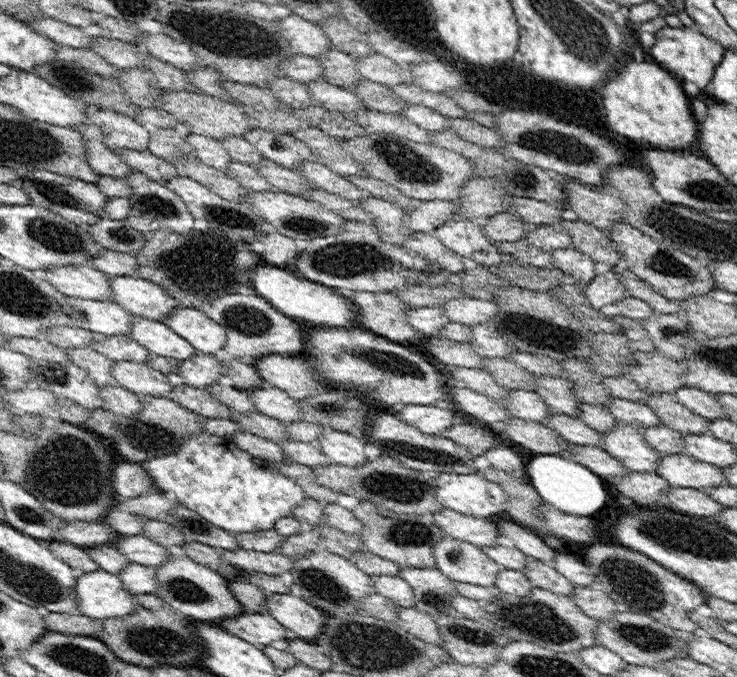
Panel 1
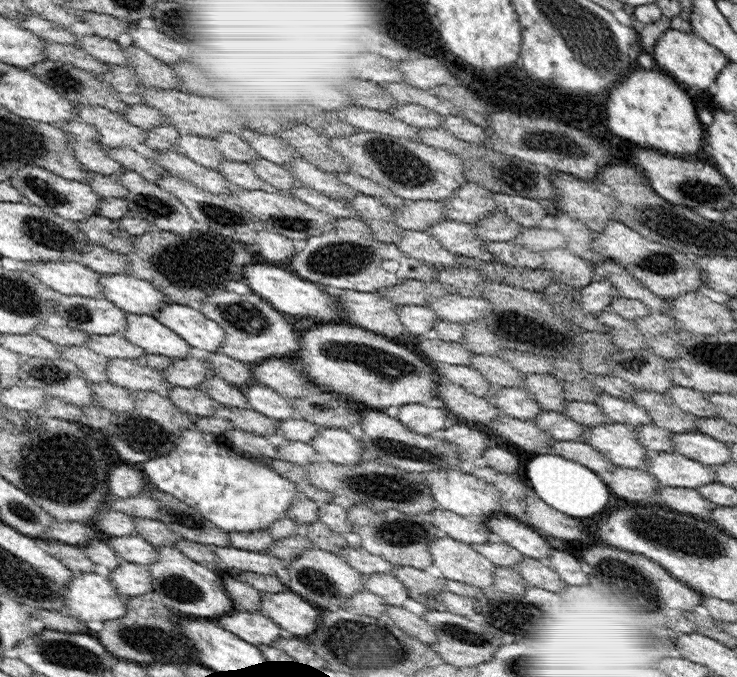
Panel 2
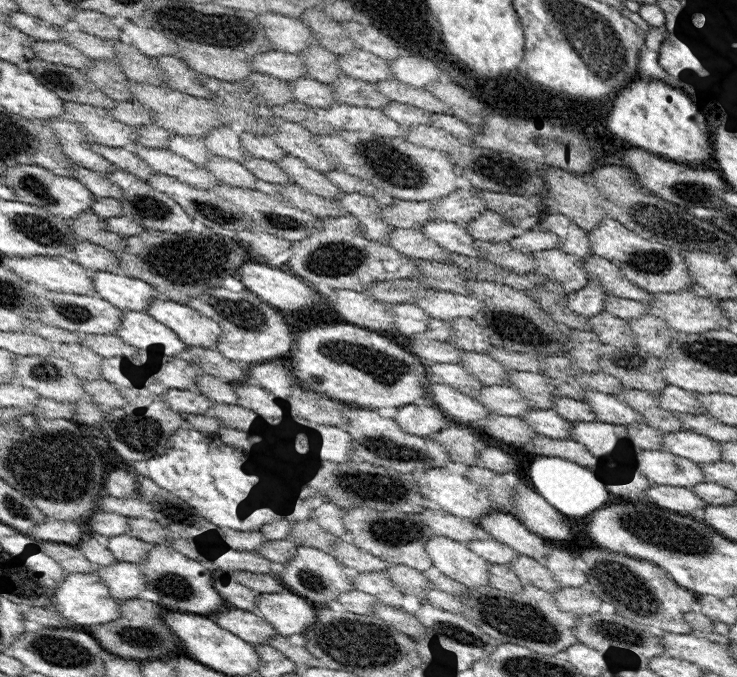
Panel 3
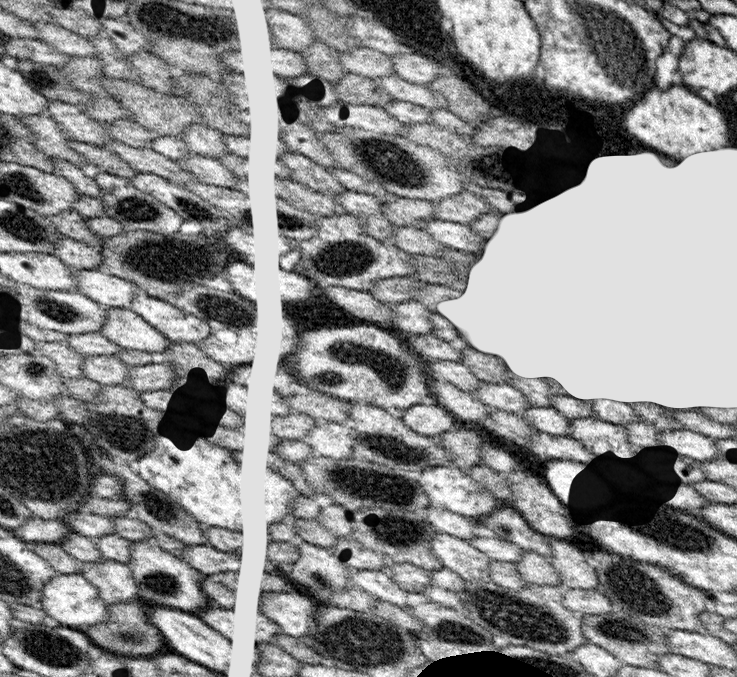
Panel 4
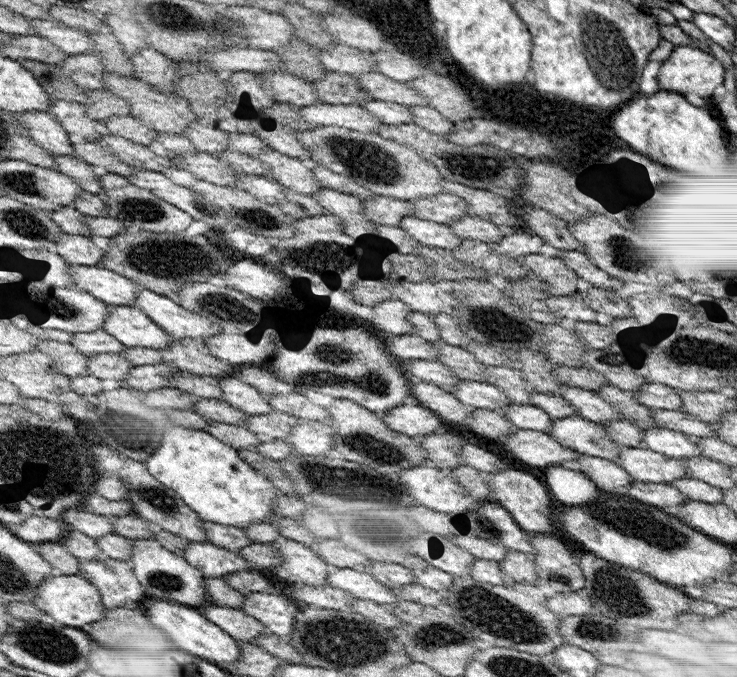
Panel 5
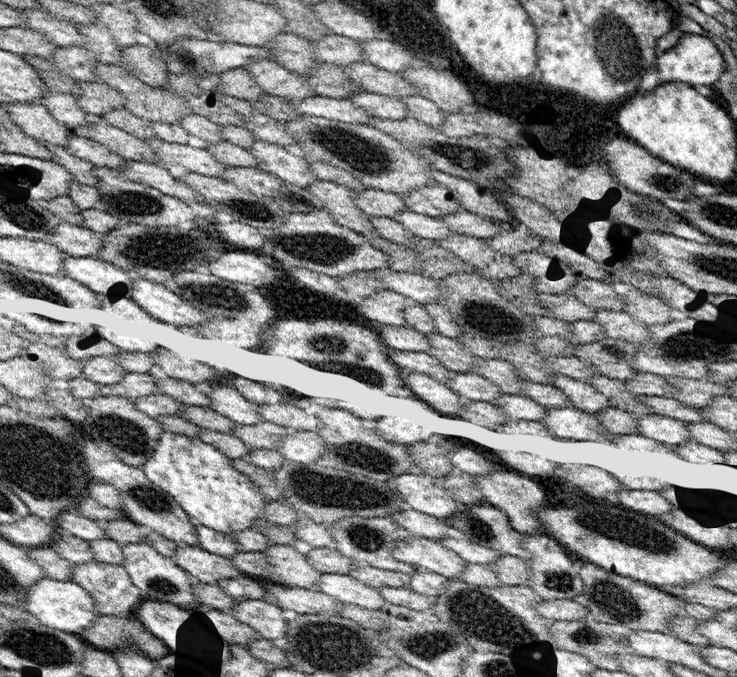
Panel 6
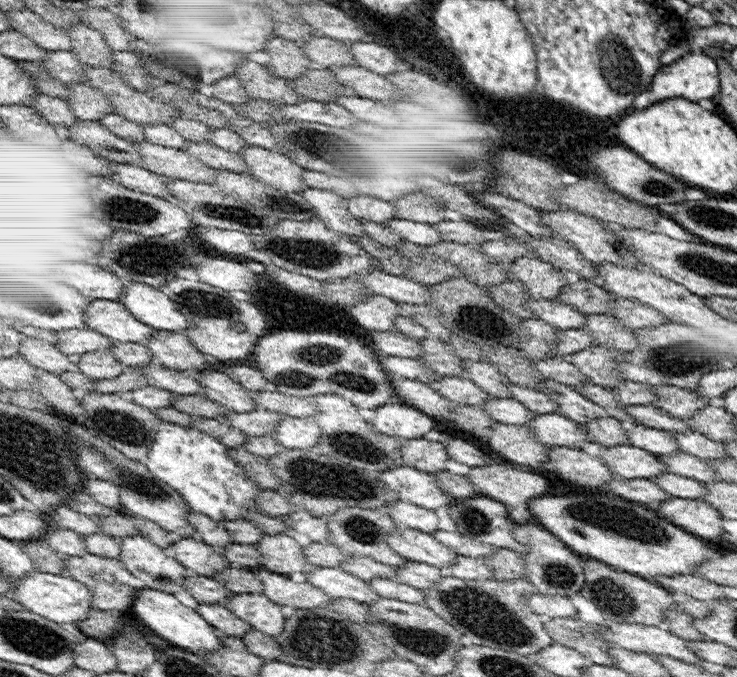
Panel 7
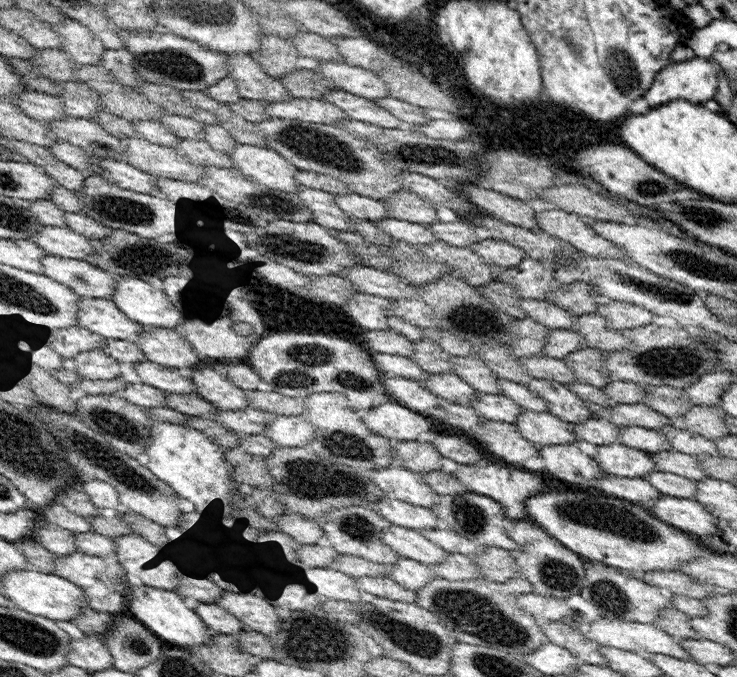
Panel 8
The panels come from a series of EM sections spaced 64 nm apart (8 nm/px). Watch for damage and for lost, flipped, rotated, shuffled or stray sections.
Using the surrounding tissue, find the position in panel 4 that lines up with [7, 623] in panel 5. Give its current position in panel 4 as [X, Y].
[3, 623]

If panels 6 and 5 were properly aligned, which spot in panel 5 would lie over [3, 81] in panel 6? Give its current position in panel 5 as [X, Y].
[2, 87]

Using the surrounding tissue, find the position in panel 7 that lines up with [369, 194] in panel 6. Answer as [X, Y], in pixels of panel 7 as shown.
[367, 201]

